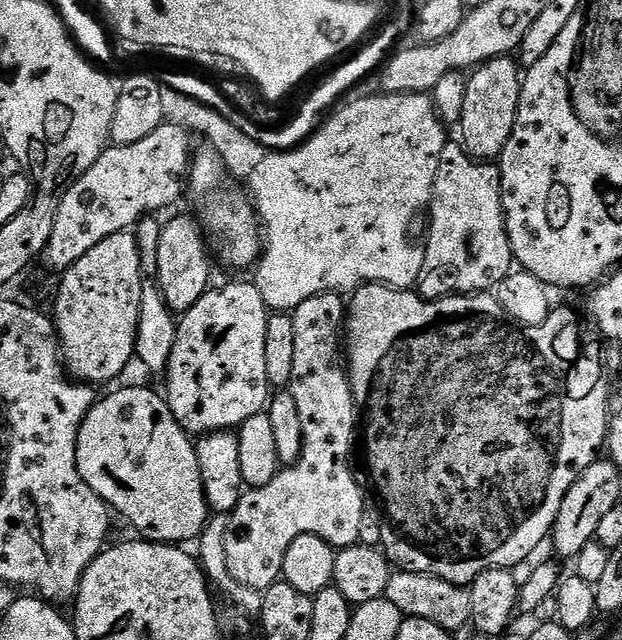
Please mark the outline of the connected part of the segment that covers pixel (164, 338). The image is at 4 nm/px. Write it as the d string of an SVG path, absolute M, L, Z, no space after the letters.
M145 216L136 225L135 239L141 255L141 313L138 318L137 345L135 356L150 370L163 372L170 361L173 345L175 345L177 333L177 318L167 302L164 301L163 291L158 281L159 269L157 268L157 250L159 249L162 223L155 216Z

